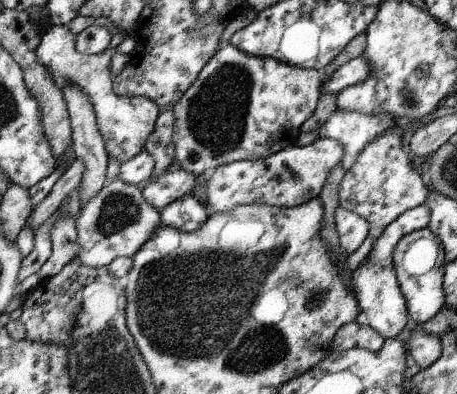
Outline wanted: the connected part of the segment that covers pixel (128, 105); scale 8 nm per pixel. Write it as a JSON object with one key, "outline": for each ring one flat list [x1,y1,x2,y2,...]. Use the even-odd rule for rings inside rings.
{"outline":[[53,25,42,33,36,51,37,60,48,68,51,78,61,89,61,85,76,85,78,89,88,95,88,101,95,111,98,131,101,133,108,160,117,160,123,164,133,159,145,150,145,146,156,128,159,118,158,104,145,97,122,97,114,88,114,79,110,65,114,55,130,56,136,48,136,39,128,34,123,36,117,48,107,47,103,52,85,55,77,52,76,35,69,31,67,25]]}

